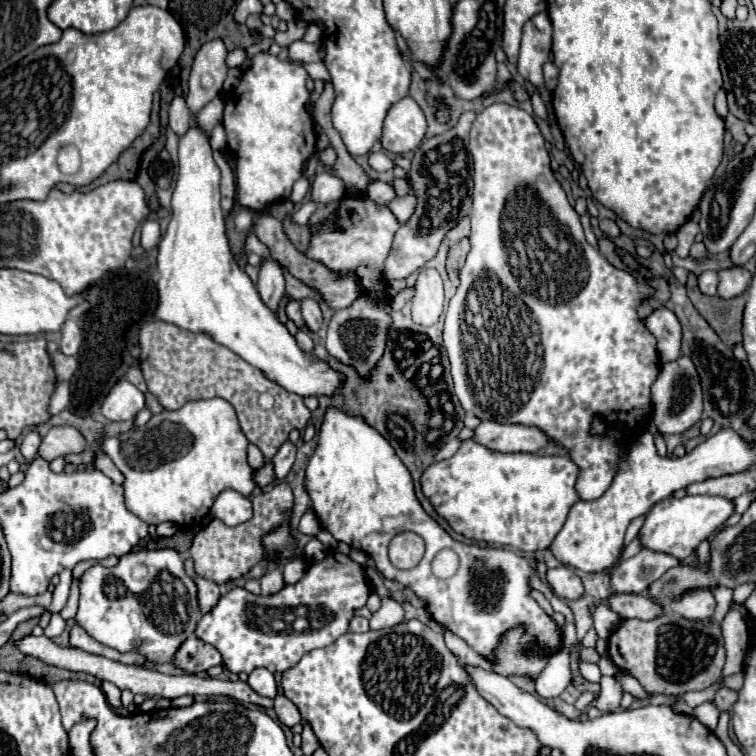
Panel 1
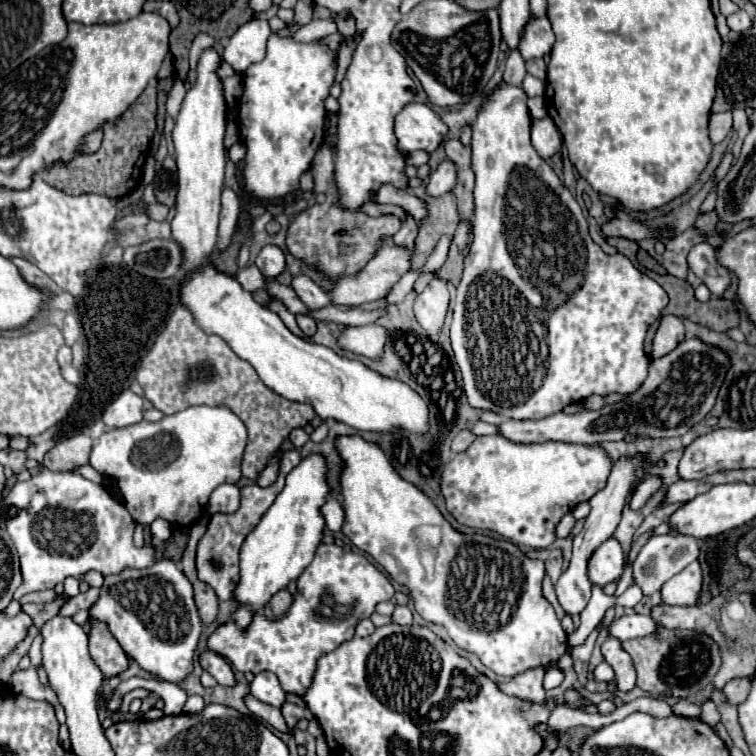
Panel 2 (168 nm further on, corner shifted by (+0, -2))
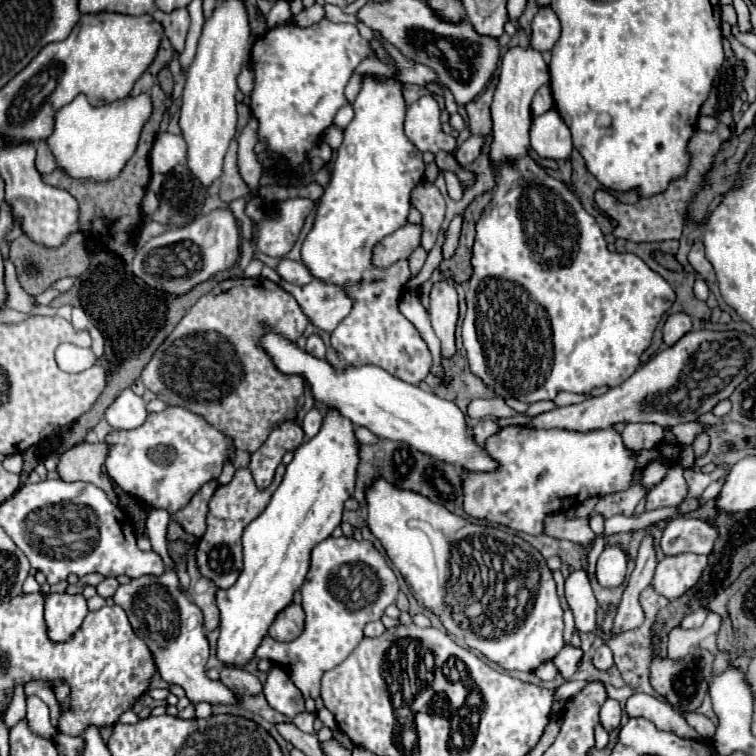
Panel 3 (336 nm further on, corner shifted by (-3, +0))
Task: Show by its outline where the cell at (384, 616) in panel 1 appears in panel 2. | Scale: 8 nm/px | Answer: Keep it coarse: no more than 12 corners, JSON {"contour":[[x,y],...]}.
{"contour":[[395,606],[393,622],[411,624],[413,614],[407,606]]}

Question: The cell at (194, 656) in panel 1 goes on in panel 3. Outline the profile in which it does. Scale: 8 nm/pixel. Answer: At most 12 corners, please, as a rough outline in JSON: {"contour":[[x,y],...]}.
{"contour":[[224,666],[220,682],[240,696],[262,692],[256,676]]}

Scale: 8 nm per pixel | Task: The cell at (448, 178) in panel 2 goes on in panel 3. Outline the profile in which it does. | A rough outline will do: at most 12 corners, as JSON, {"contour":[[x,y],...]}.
{"contour":[[482,136],[458,146],[458,164],[468,166],[480,156]]}

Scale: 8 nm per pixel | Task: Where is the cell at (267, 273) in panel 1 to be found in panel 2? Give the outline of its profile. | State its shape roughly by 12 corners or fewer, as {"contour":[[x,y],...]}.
{"contour":[[275,244],[261,248],[255,264],[267,278],[285,268],[285,252]]}

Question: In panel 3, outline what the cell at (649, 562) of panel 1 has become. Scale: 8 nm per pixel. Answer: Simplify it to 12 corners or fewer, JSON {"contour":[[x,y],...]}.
{"contour":[[676,518],[664,528],[664,556],[708,554],[718,530],[704,520]]}

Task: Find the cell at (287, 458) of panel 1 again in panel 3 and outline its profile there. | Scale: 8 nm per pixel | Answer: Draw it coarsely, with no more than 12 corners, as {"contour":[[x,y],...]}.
{"contour":[[316,408],[308,410],[302,422],[308,438],[322,428],[322,414]]}

